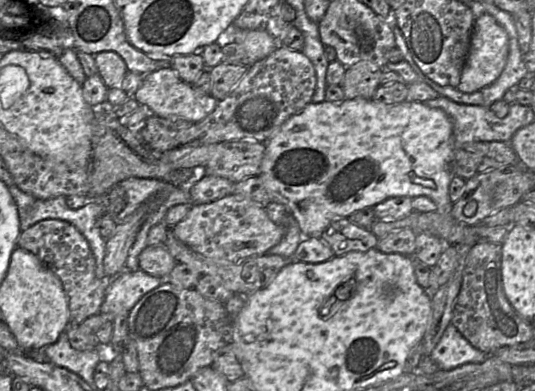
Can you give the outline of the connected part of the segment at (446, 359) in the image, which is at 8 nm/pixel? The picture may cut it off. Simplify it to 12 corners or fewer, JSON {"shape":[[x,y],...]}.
{"shape":[[451,323],[430,354],[439,370],[482,363]]}

